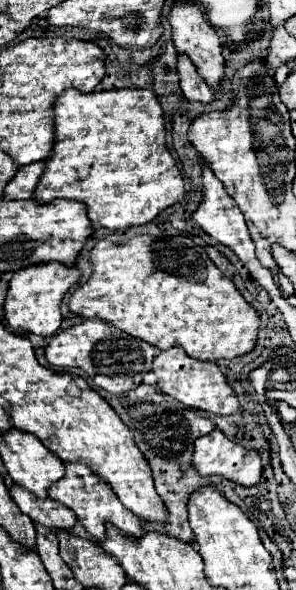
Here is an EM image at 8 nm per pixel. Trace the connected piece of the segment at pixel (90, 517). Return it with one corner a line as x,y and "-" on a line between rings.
65,463
65,475
49,487
49,497
67,505
83,523
87,533
93,535
97,545
103,545
105,541
105,523
113,523
117,529
121,529
129,537
137,537
137,539
143,537
141,521
135,515
131,515
129,509
121,505
121,501
111,491
111,487
107,487
107,483
101,483
101,479
95,479
95,475
91,475
91,471
87,471
79,463
69,463
69,465

